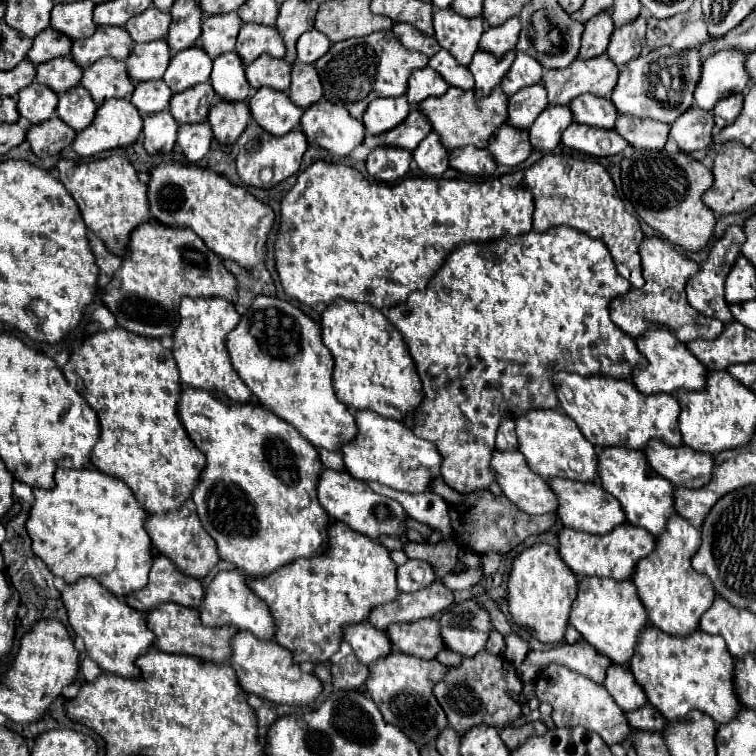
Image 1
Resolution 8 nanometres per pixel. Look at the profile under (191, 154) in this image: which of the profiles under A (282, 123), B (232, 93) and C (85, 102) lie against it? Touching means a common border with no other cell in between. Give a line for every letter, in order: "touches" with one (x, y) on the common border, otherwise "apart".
A: apart
B: apart
C: apart

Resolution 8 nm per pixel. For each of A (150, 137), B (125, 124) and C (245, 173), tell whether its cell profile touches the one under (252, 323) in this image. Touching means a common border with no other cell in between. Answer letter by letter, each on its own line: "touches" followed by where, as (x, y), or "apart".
A: apart
B: apart
C: apart

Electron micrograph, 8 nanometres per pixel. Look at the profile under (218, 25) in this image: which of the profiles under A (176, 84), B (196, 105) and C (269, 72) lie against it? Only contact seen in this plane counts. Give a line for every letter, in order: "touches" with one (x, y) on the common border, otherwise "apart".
A: touches (205, 51)
B: apart
C: apart

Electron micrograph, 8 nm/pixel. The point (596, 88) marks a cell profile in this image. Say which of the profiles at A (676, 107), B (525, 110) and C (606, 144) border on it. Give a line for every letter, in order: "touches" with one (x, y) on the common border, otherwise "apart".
A: touches (616, 84)
B: touches (546, 93)
C: apart

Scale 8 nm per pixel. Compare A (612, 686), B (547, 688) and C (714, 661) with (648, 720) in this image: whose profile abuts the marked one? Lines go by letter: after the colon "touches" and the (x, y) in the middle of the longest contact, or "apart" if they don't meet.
A: touches (637, 708)
B: touches (628, 721)
C: touches (659, 711)

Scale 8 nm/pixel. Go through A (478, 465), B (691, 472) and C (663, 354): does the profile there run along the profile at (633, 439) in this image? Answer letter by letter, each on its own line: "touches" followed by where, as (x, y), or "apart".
A: touches (583, 377)
B: touches (663, 443)
C: touches (647, 394)

